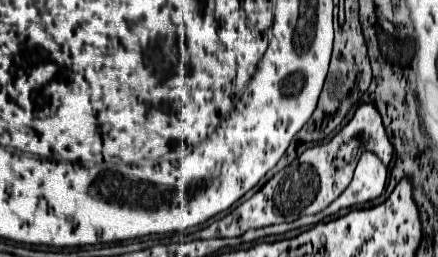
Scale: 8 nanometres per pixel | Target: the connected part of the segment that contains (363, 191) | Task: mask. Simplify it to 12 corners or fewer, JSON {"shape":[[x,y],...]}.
{"shape":[[362,152],[354,180],[328,208],[290,224],[264,228],[264,236],[314,226],[340,208],[376,200],[388,170],[372,152]]}

